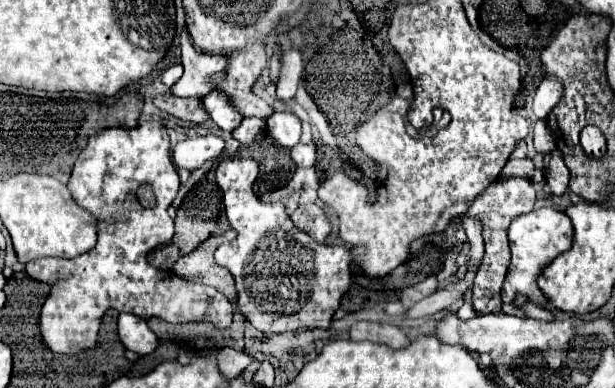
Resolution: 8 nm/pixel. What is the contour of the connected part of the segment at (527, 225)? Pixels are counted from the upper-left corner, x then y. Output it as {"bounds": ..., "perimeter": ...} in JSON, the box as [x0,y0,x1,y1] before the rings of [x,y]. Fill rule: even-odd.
{"bounds":[501,207,573,307],"perimeter":[[[541,207],[541,209],[533,209],[527,215],[521,215],[519,219],[515,219],[509,227],[509,243],[511,243],[511,265],[501,289],[501,299],[503,303],[511,303],[513,297],[517,293],[527,295],[535,305],[545,307],[547,305],[547,297],[543,297],[541,289],[537,287],[537,277],[543,271],[543,267],[547,267],[547,263],[551,263],[557,255],[565,253],[571,249],[573,245],[573,225],[569,221],[569,217],[563,211],[557,211],[553,207]]]}

